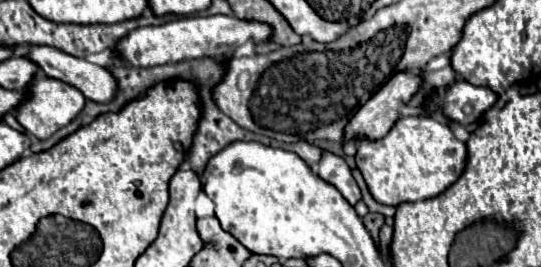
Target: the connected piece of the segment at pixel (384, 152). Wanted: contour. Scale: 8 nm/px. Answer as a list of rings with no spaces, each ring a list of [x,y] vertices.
[[[409,115],[401,117],[379,141],[367,137],[359,139],[355,161],[375,201],[397,207],[405,201],[421,201],[443,193],[463,173],[465,155],[465,143],[453,135],[447,123],[441,123],[431,115]]]

